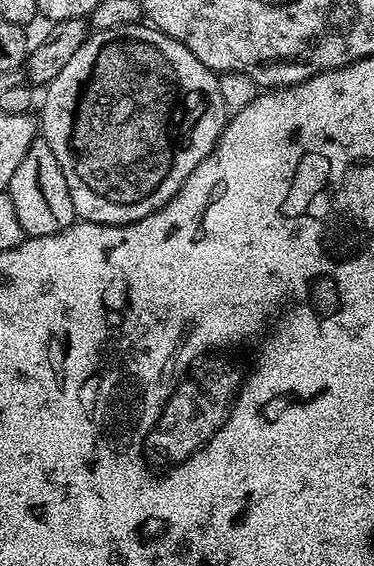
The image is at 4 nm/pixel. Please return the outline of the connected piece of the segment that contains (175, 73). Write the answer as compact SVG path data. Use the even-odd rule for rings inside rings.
M140 23L92 31L45 91L38 127L42 138L54 149L58 165L62 165L62 177L66 177L77 216L86 223L117 227L142 221L142 217L162 209L214 150L230 118L218 89L217 72L202 65L186 45Z

